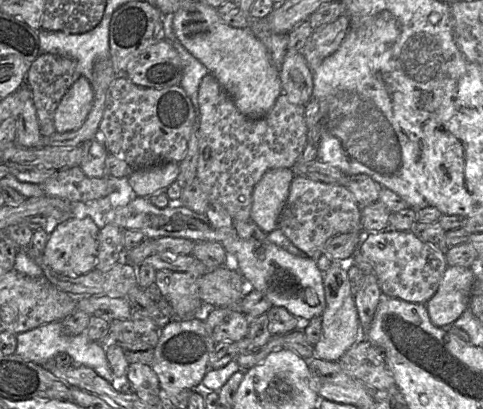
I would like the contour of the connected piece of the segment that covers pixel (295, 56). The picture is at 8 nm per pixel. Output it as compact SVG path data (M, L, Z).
M287 49L279 69L279 78L289 102L305 106L312 98L313 75L301 51Z

